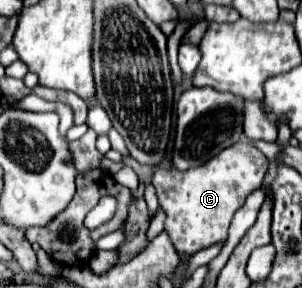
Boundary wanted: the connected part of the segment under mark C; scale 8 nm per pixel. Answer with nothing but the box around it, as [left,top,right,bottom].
[151,142,269,256]

